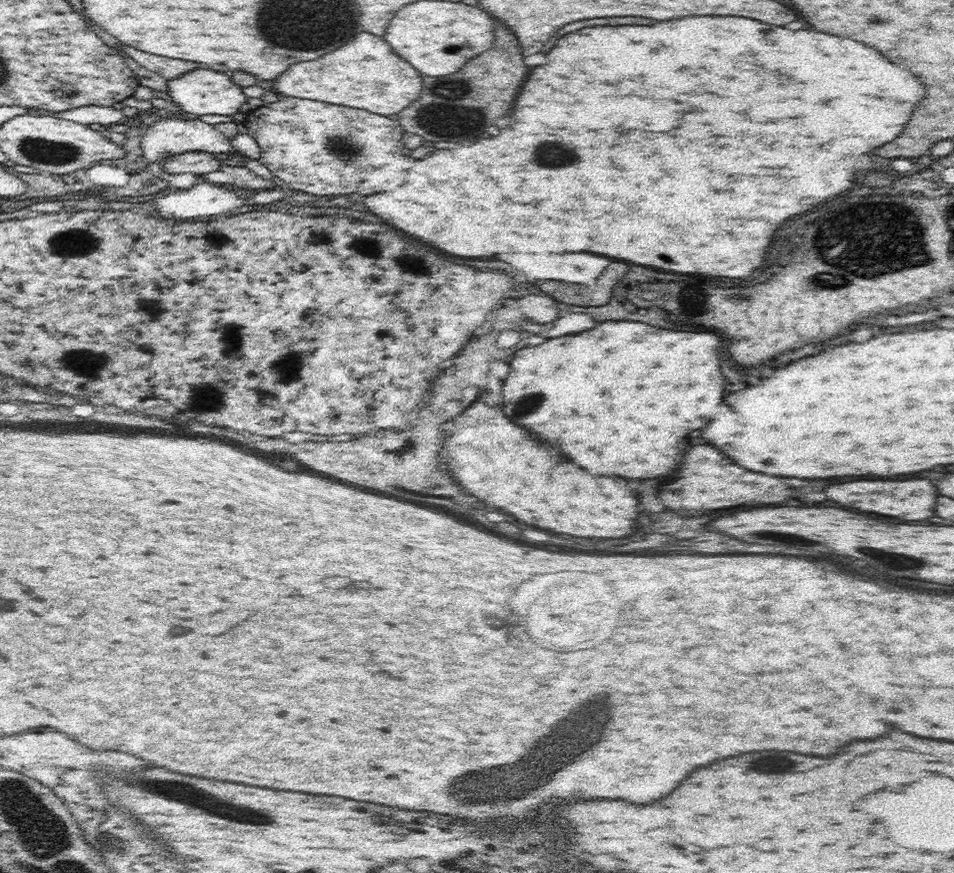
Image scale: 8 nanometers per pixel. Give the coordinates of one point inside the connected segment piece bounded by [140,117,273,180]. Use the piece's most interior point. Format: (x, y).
(167, 137)

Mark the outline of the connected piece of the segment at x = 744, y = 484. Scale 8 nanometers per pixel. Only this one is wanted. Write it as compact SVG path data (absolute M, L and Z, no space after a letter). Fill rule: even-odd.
M692 446L678 470L678 478L662 486L662 502L684 516L702 516L710 510L740 504L780 504L788 496L790 490L782 478L744 470L714 446Z

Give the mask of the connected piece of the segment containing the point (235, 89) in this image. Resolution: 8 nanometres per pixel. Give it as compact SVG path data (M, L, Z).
M192 70L188 74L182 74L181 77L170 79L167 82L167 93L178 104L178 108L190 114L218 114L218 116L234 115L240 110L240 106L247 101L246 96L242 93L236 83L230 80L230 76L222 74L222 72L214 72L214 70Z

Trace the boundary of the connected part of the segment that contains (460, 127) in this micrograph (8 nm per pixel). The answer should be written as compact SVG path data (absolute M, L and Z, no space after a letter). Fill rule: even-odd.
M495 20L495 40L490 50L472 58L454 74L436 78L422 76L421 96L398 112L397 119L405 132L418 134L423 141L458 142L462 146L490 136L486 128L506 116L522 88L520 80L528 76L528 68L522 64L524 57L519 40L505 24L496 22L499 20Z

